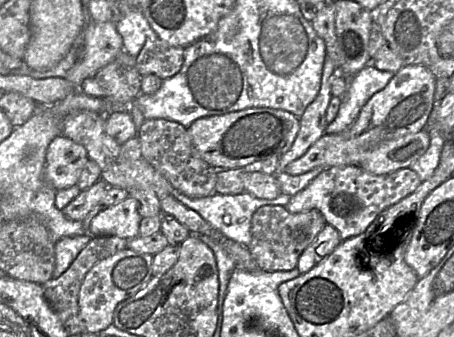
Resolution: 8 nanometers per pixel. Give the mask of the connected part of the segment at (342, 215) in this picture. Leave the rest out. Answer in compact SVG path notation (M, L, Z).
M354 165L331 167L317 175L303 190L291 196L285 208L291 213L312 209L320 211L326 223L338 230L343 241L362 234L381 212L413 193L421 182L419 176L409 167L381 175L372 174Z

